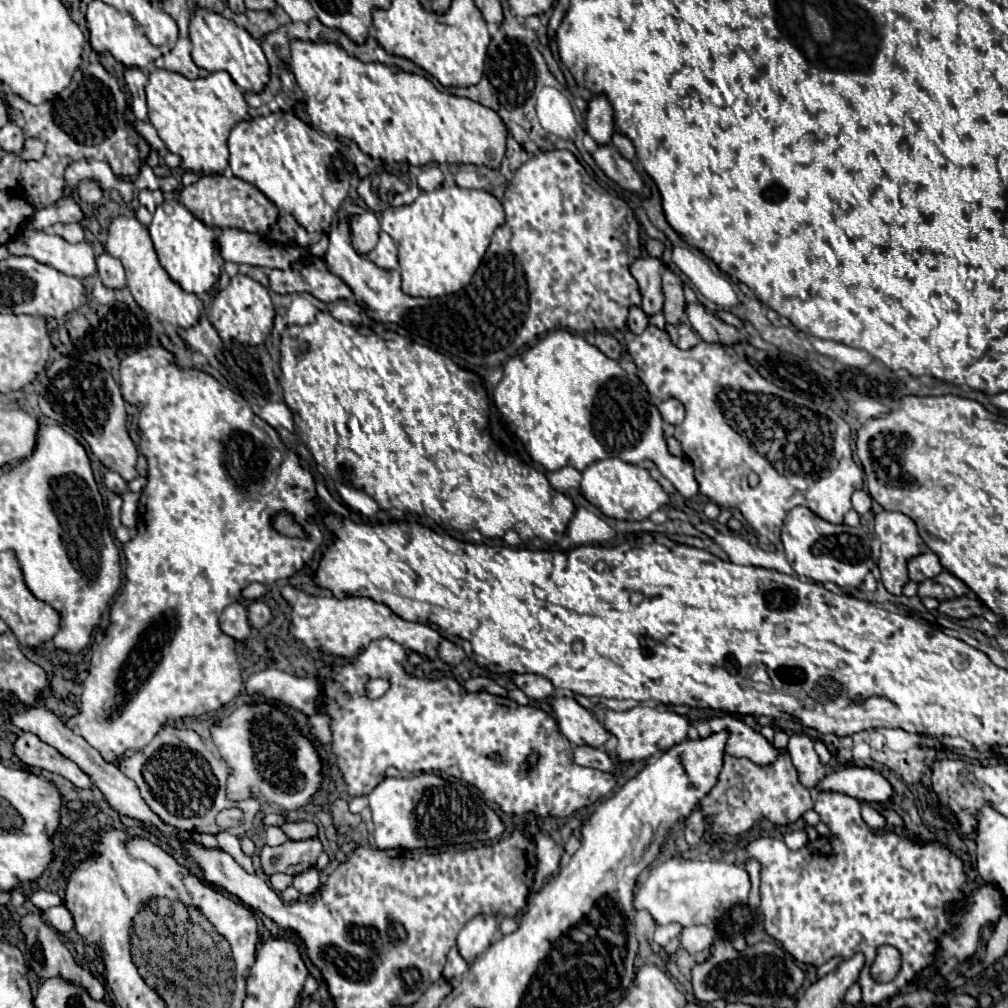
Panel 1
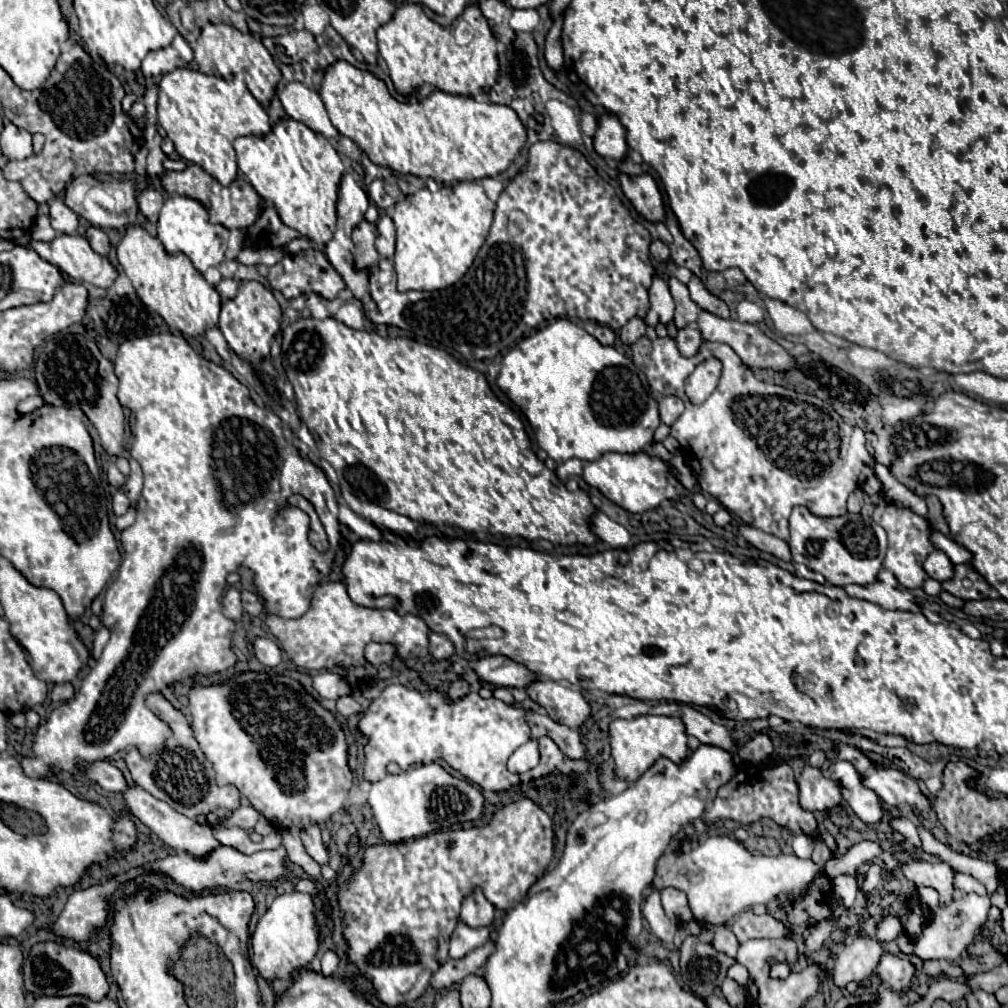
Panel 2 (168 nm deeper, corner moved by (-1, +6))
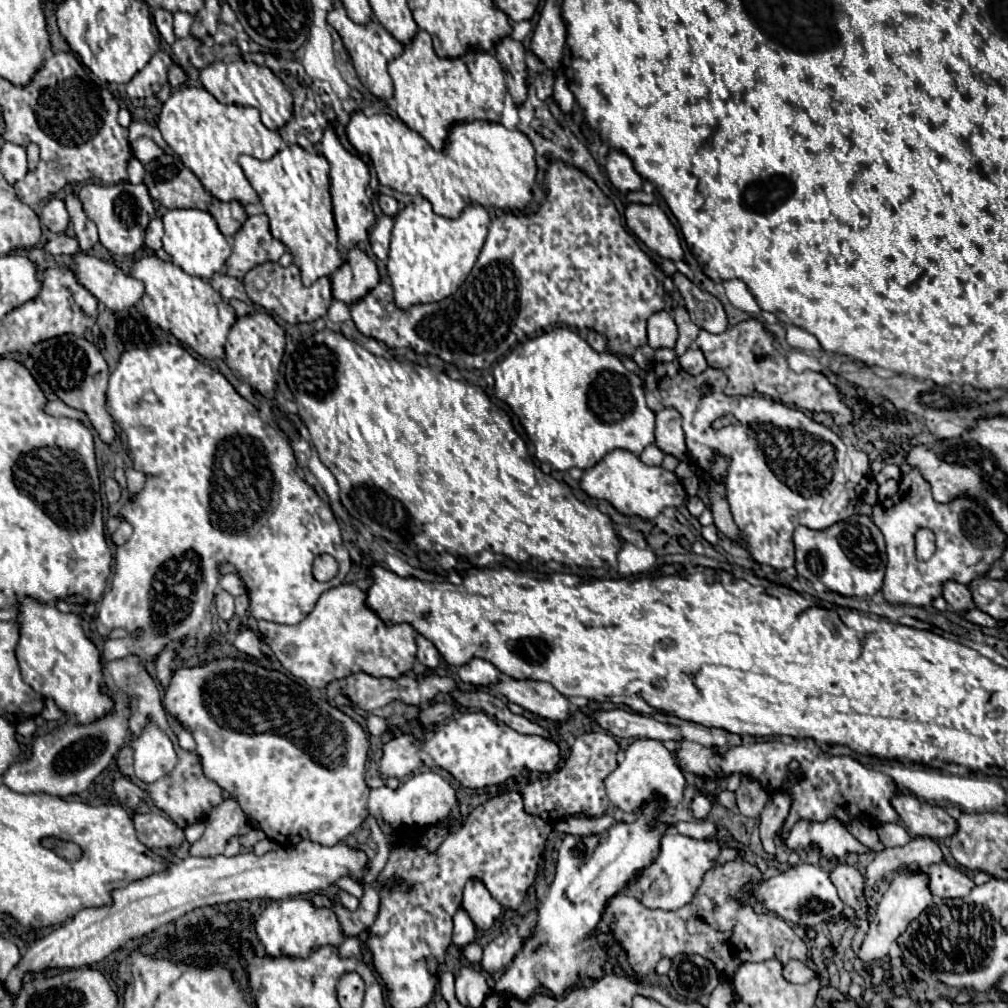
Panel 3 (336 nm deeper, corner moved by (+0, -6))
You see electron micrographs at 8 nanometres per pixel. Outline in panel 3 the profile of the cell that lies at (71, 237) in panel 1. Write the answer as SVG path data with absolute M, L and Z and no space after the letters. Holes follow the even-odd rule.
M51 198L41 214L41 222L55 234L63 234L69 226L69 214L65 208L65 202L59 198Z

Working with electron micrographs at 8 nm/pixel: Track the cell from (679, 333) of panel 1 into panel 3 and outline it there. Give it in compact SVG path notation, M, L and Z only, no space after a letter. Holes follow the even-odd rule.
M689 348L683 356L677 358L677 362L689 374L701 374L707 368L707 360L699 348Z

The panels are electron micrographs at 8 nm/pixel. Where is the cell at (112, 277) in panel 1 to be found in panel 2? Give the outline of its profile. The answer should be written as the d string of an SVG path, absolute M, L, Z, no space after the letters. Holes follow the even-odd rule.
M90 226L88 230L86 230L86 238L88 238L88 242L92 244L92 248L98 252L98 254L104 254L104 256L108 256L108 252L110 252L110 242L108 242L108 236L106 236L106 232L102 230L102 228L96 228L96 226Z

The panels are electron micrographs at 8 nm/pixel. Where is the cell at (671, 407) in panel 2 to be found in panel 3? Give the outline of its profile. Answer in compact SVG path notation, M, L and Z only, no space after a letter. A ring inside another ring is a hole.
M663 408L661 412L657 412L655 438L657 438L657 446L665 454L673 454L679 460L687 460L687 448L685 448L681 422L683 418L675 408Z

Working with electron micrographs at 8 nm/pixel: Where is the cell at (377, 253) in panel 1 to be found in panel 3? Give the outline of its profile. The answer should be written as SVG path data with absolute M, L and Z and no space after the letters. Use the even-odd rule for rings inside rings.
M381 216L375 224L375 228L369 234L369 242L373 248L373 254L379 260L387 260L387 252L389 252L389 238L391 238L391 228L393 228L393 218L389 216Z

